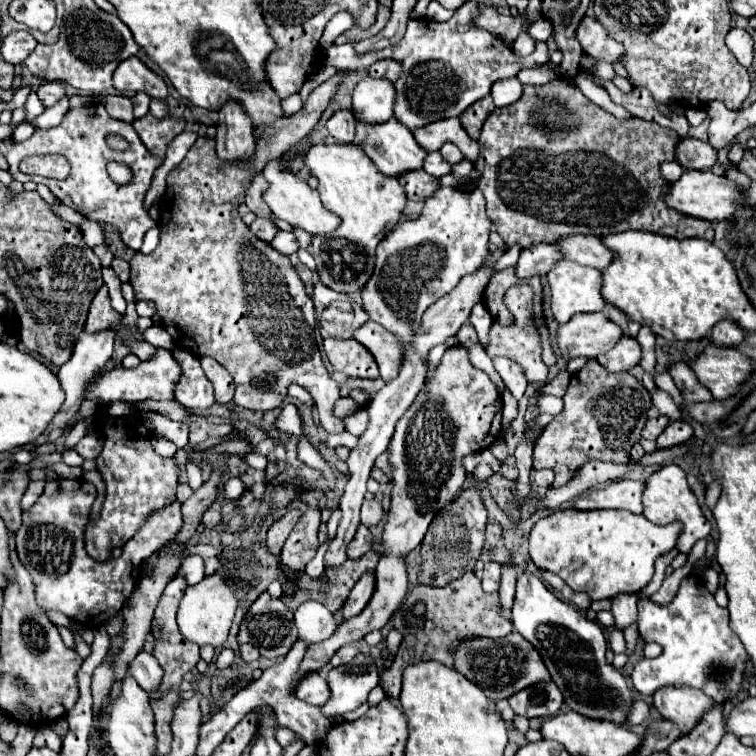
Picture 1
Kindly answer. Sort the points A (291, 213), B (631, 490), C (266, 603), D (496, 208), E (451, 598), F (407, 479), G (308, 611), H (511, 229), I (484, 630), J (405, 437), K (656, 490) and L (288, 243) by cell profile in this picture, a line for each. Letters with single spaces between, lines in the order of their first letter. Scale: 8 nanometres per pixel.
A
B
C
D H
E I
F J
G
K
L

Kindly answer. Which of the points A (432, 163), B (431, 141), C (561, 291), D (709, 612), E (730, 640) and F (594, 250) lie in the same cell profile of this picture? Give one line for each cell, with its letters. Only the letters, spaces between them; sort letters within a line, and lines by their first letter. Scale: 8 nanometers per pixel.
A
B
C
D E
F

